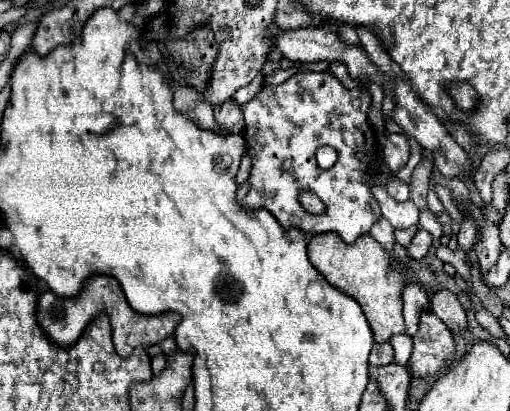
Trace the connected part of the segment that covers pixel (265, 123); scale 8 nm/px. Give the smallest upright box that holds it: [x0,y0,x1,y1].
[242,71,380,243]

